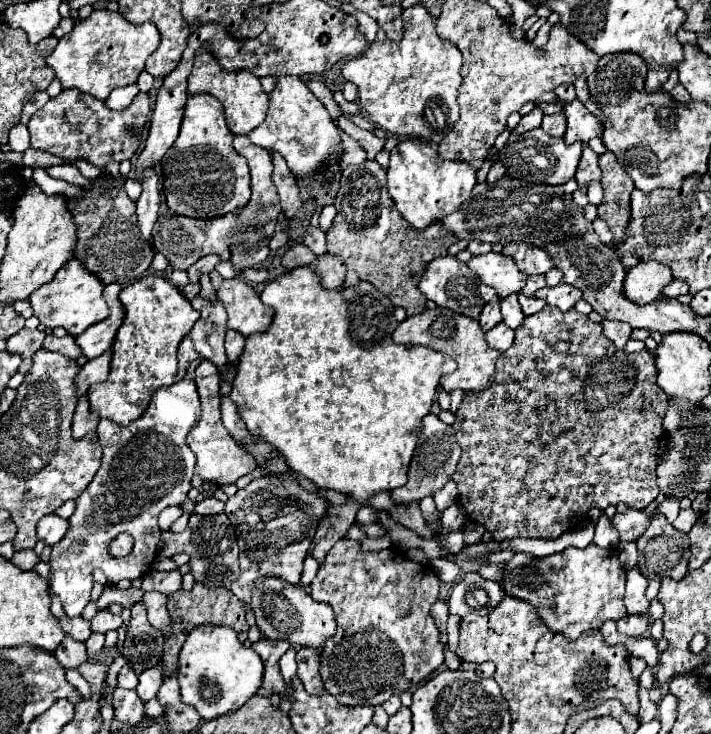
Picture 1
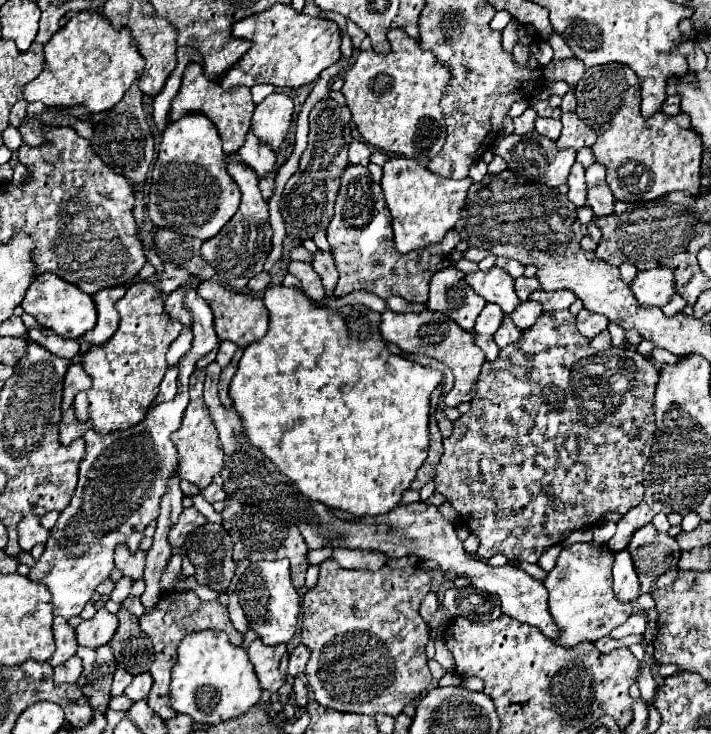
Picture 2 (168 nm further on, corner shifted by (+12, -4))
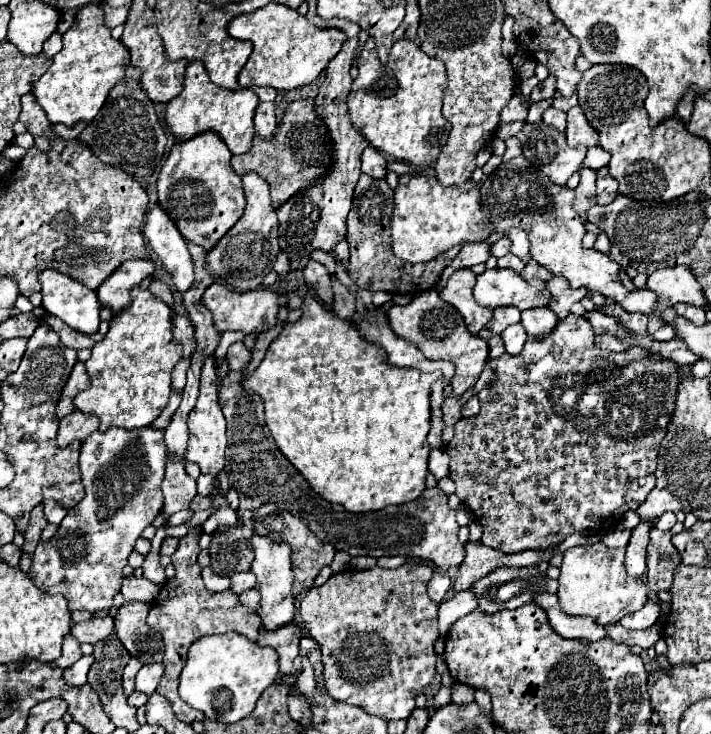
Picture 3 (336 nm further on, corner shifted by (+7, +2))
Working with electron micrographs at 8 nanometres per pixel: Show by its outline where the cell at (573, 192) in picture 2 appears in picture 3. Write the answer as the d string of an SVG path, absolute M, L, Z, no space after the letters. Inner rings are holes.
M583 168L581 170L581 182L575 188L575 204L573 204L573 210L577 214L583 214L591 206L595 206L595 204L597 204L597 198L595 198L595 172L589 170L589 168Z

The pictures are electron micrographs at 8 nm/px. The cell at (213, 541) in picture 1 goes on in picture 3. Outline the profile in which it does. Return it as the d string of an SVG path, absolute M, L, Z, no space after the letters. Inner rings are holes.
M221 526L209 546L211 570L221 576L247 572L253 562L253 550L247 546L239 526Z

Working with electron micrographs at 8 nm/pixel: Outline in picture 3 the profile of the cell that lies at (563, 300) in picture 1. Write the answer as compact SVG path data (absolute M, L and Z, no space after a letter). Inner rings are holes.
M553 276L553 278L547 282L547 286L549 286L551 298L553 298L553 302L549 304L549 308L557 314L559 320L563 320L565 314L569 314L571 304L575 304L575 302L579 302L581 298L587 296L587 290L585 290L585 288L573 290L573 288L569 286L569 282L565 282L565 278L561 278L561 276Z

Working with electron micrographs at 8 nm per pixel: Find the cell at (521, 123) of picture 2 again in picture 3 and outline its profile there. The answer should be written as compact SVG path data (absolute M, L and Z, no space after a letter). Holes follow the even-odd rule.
M541 100L541 102L535 102L535 104L531 104L531 108L529 108L529 116L527 116L527 122L541 122L541 116L543 116L543 112L551 106L551 102L553 100Z

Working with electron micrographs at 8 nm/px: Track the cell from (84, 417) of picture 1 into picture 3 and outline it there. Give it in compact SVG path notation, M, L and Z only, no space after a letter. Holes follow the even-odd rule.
M75 410L73 414L59 420L59 432L57 432L57 446L67 448L71 442L87 440L97 430L97 418L89 414L81 414Z

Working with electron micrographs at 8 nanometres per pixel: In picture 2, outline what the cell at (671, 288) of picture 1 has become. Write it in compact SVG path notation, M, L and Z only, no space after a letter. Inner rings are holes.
M674 294L674 296L670 298L670 302L668 302L666 306L662 306L662 312L668 314L668 316L674 316L676 312L682 312L684 306L686 306L686 300L682 300L680 294Z

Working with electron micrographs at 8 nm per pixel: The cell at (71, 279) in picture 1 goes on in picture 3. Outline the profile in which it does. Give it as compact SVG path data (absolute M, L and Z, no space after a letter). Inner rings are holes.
M57 270L41 272L39 282L43 284L43 308L49 314L61 318L67 326L83 334L95 334L99 330L101 306L97 292Z

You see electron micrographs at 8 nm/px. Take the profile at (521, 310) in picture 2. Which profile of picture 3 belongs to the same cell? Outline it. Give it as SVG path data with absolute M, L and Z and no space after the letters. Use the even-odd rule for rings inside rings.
M547 306L545 308L523 310L523 316L521 316L521 324L523 324L525 332L529 336L535 336L535 338L541 338L541 336L551 334L555 330L557 322L559 322L557 316Z

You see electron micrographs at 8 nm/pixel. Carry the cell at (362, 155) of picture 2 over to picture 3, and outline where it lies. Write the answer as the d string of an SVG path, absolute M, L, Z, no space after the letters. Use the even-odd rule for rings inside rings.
M367 146L363 150L361 160L363 160L363 172L369 174L371 178L385 178L387 176L387 160L381 152Z

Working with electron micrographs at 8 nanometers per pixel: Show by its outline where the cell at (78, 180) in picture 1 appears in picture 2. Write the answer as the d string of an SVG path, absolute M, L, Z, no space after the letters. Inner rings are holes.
M10 160L9 164L13 169L13 177L11 183L14 185L18 185L25 182L29 176L29 171L27 170L27 168L19 161L14 162L13 160Z

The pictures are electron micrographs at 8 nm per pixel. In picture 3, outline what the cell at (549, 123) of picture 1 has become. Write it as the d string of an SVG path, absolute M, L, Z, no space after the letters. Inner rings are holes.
M549 108L549 110L545 110L545 114L543 114L543 122L545 124L549 124L549 126L553 126L553 128L557 128L557 130L565 130L565 120L567 118L567 114L565 112L561 112L561 110L555 110L555 108Z

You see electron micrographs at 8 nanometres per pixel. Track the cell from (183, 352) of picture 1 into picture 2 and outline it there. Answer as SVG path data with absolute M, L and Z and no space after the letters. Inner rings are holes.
M172 366L172 368L166 370L162 384L160 384L160 392L158 392L154 402L166 402L166 400L172 400L176 396L176 390L178 390L176 376L178 376L178 366Z

